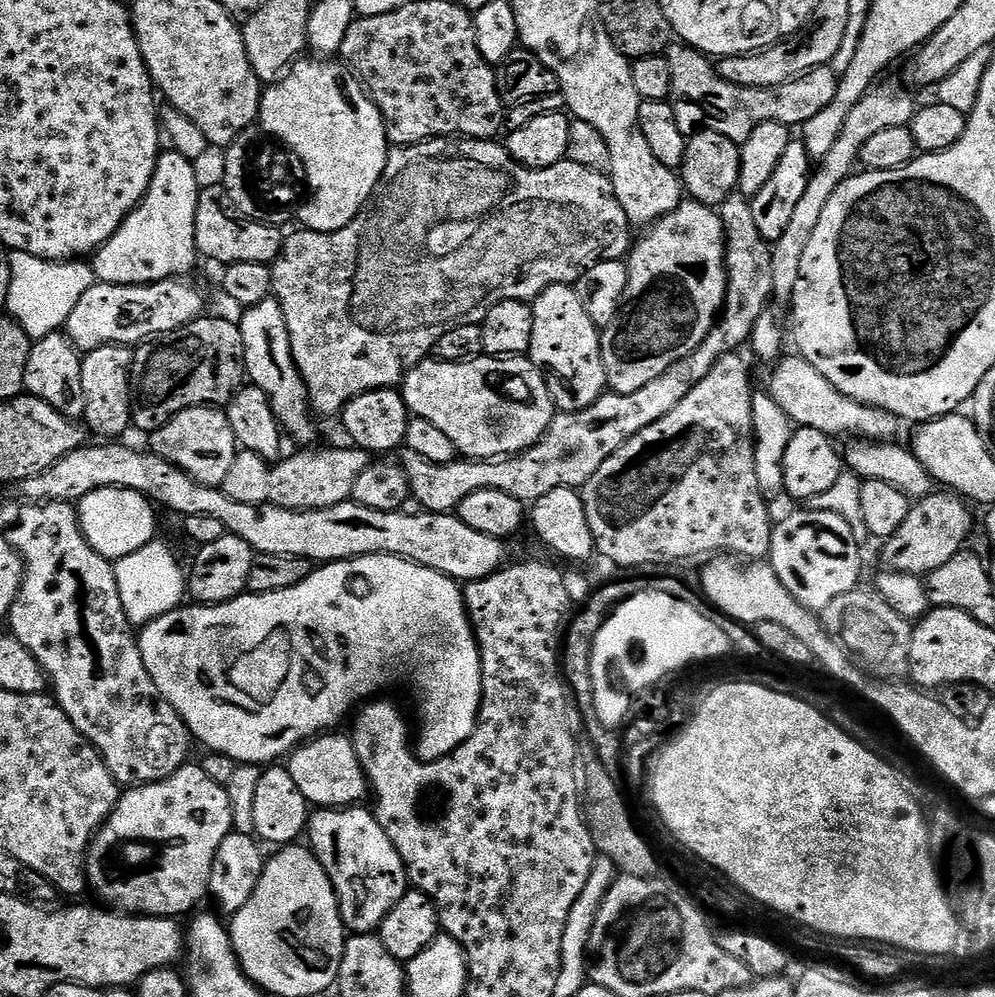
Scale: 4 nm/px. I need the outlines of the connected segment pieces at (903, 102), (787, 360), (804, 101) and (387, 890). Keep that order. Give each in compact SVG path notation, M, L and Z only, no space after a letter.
M873 87L858 102L858 106L854 106L854 110L846 118L840 131L838 142L834 142L830 154L826 154L823 162L813 171L810 182L806 186L806 194L802 194L798 207L790 218L790 226L786 226L782 238L778 238L771 245L774 274L772 296L775 299L791 301L794 286L798 286L798 274L802 270L802 254L806 254L806 246L810 246L814 226L818 226L818 221L822 218L822 210L826 210L826 202L830 202L834 190L838 190L840 183L853 175L855 168L852 167L857 167L862 146L866 146L866 142L870 142L870 138L874 138L874 134L880 133L881 130L890 130L894 126L909 127L912 119L916 117L918 104L912 101L910 93L903 92L900 88L880 87Z
M785 355L773 367L777 368L773 370L772 381L766 388L776 399L778 406L782 406L793 425L822 430L822 434L833 438L849 435L848 437L852 438L892 442L899 437L896 435L902 427L900 417L881 408L872 408L869 404L860 404L849 396L843 396L833 384L826 382L826 378L822 378L822 374L818 374L818 370L814 370L814 366L810 366L810 362L806 362L803 356L791 355Z
M673 42L669 44L666 55L670 62L670 103L674 118L678 118L678 130L682 130L686 137L701 130L714 130L714 134L723 134L735 144L742 145L750 134L754 134L757 126L762 126L762 122L782 122L789 126L802 126L810 122L822 114L830 102L834 102L834 94L838 94L840 89L840 76L835 68L826 64L782 86L747 88L726 82L713 61L689 44Z
M353 806L311 813L306 840L326 870L340 903L340 917L352 934L372 934L409 891L408 871L386 830L367 807Z

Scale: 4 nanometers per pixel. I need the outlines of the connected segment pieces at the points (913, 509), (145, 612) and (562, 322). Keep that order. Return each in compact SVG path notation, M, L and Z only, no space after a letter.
M936 490L932 495L917 499L909 507L906 522L889 540L883 541L884 565L889 572L905 572L911 576L925 577L938 570L949 558L954 558L965 547L972 532L973 509L961 497L948 490Z
M151 540L142 550L134 550L126 558L115 561L118 594L122 594L122 606L128 615L129 625L143 626L162 614L181 607L186 600L186 572L180 569L176 556L162 542Z
M551 284L531 301L534 314L534 338L527 355L544 373L544 381L560 412L586 410L608 388L606 370L600 353L601 329L586 314L575 287Z

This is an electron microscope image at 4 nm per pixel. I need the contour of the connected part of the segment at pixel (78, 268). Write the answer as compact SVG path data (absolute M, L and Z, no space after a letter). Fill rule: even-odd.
M12 252L8 265L10 290L6 312L19 322L33 342L46 338L51 332L61 331L67 325L74 306L78 306L82 299L82 294L86 294L86 290L97 283L96 273L88 262L43 260L34 258L34 254Z

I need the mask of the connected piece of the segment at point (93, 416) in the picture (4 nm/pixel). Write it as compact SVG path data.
M107 344L102 346L98 350L93 352L85 352L82 356L82 394L86 394L86 410L84 411L83 423L86 425L87 431L89 433L97 432L97 437L100 438L120 438L127 428L131 429L133 427L132 422L132 357L134 355L133 349L131 347L125 346L123 344Z

